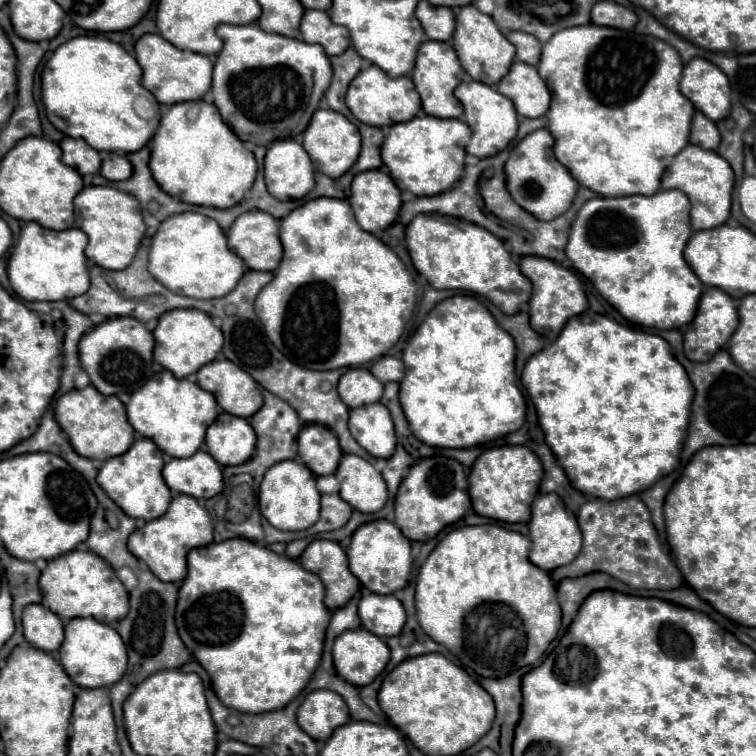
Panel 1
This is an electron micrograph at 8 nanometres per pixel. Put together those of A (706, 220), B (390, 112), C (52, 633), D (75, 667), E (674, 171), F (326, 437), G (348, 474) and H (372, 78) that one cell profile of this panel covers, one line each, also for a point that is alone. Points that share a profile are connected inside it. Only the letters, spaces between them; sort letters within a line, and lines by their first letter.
A E
B H
C
D
F
G

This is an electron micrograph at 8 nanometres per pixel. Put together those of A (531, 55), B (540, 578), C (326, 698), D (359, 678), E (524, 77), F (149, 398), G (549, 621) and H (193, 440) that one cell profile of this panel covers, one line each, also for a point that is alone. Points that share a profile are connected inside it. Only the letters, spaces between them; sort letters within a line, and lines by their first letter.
A
B G
C
D
E
F H

